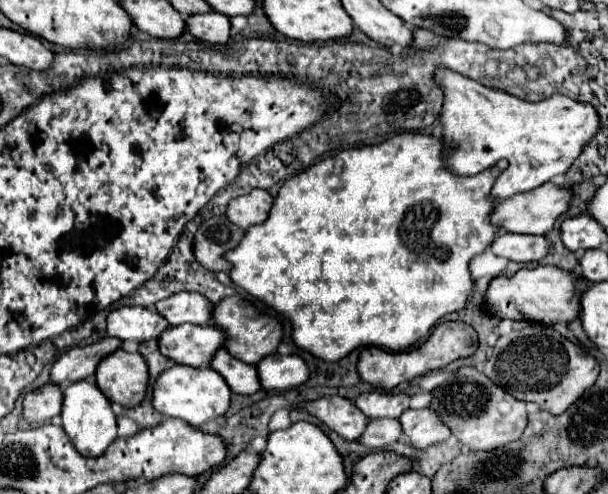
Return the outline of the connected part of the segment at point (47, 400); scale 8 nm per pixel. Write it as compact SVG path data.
M47 383L25 395L23 415L27 421L31 421L31 425L43 425L47 419L61 413L61 403L63 403L61 387Z

